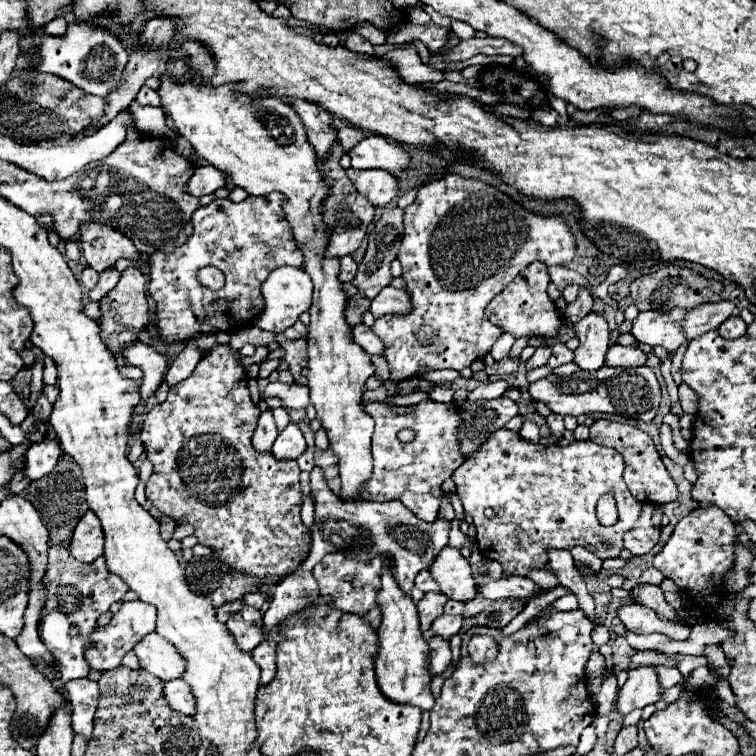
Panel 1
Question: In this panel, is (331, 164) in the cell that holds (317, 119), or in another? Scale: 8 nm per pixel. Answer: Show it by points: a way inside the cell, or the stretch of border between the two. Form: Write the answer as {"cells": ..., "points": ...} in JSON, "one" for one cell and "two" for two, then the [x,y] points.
{"cells":"two","points":[[318,158],[323,160],[328,159],[329,151],[331,151],[333,143],[339,141]]}

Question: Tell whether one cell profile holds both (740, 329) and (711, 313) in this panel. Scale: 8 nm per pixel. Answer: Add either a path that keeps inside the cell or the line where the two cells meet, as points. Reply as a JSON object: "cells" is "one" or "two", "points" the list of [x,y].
{"cells":"two","points":[[717,330],[724,322],[726,322],[726,320],[728,320],[728,318],[731,318],[733,315],[738,314]]}

